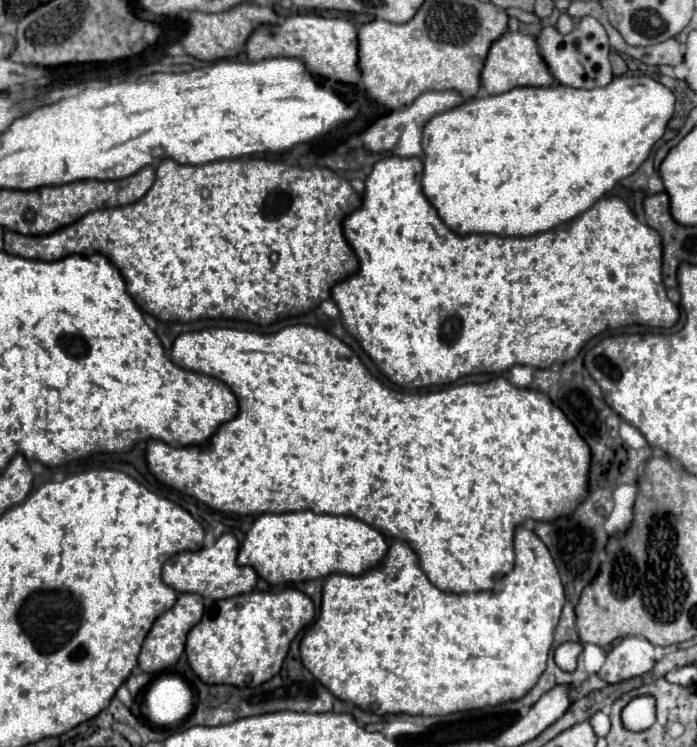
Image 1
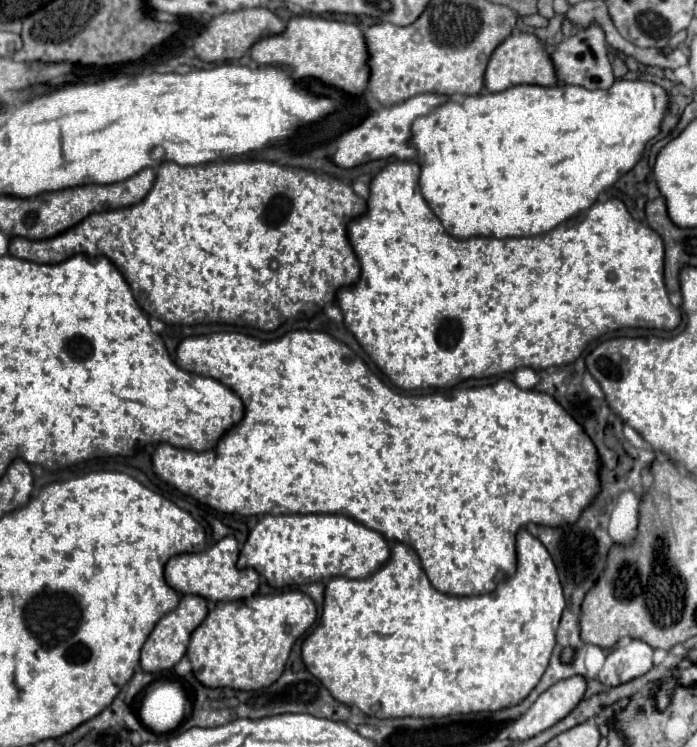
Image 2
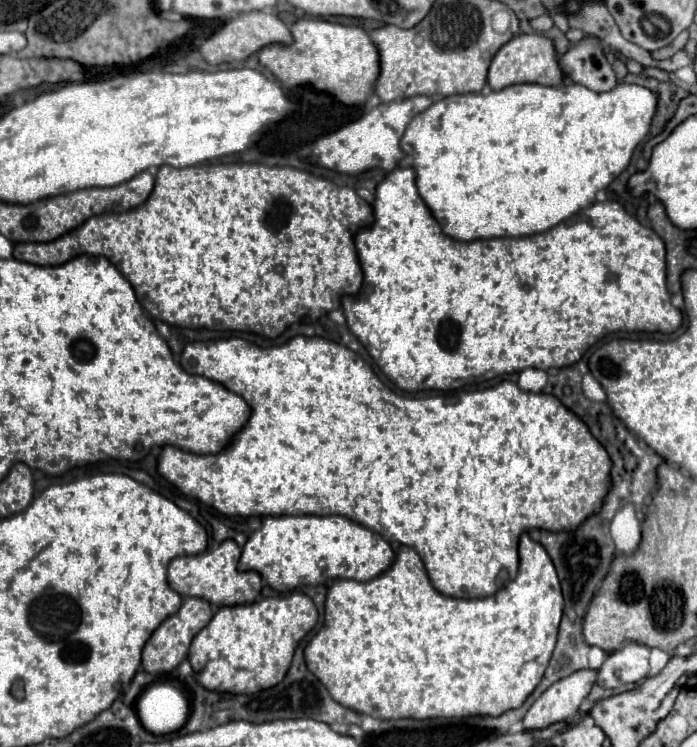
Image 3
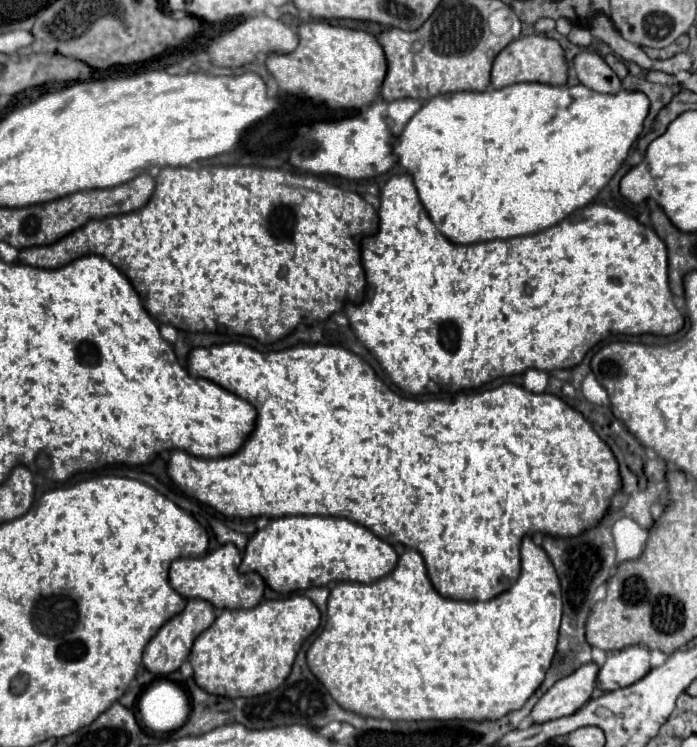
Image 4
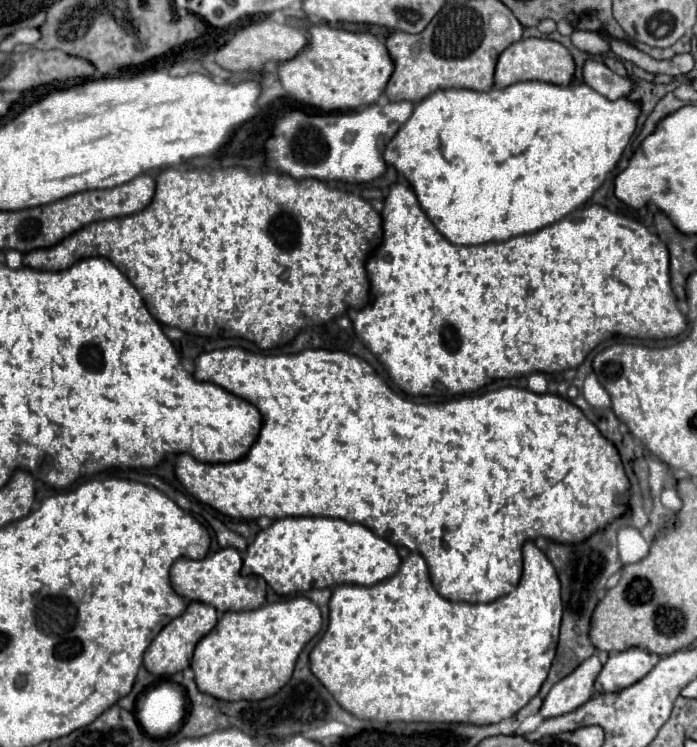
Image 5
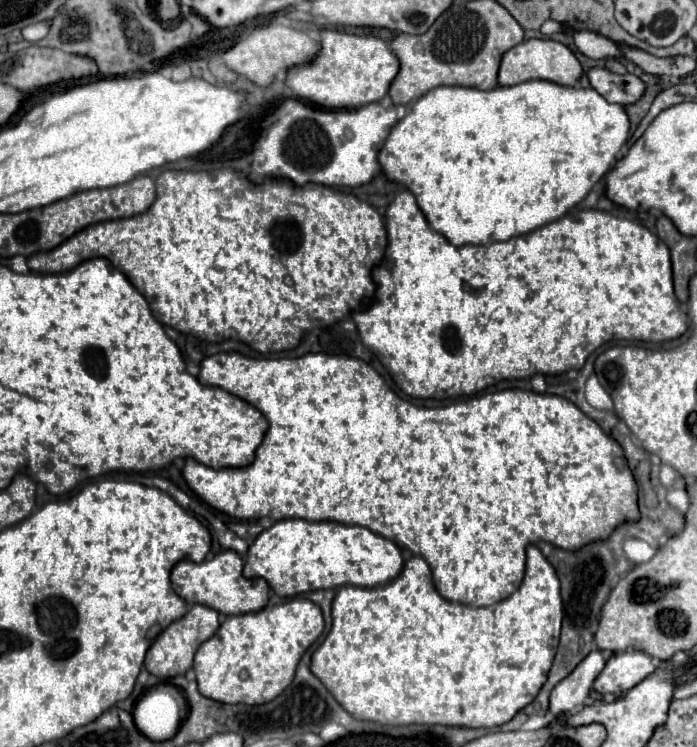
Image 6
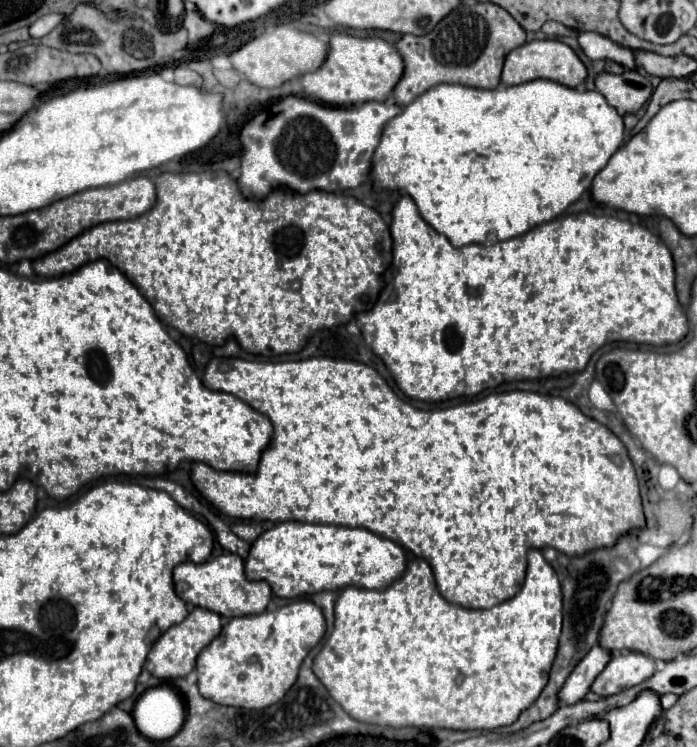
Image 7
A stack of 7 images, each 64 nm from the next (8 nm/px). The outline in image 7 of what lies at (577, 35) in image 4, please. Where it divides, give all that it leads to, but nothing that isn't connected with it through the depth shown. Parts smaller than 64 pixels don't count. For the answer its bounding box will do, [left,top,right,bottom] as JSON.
[578,32,636,70]

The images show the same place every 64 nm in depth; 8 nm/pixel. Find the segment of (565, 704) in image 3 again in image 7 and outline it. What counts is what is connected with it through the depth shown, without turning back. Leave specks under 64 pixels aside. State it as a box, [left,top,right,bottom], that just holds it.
[558,644,610,704]

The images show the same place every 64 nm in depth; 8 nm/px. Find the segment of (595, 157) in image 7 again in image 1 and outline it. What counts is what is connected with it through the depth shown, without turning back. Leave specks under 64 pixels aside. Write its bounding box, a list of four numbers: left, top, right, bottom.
[422,76,674,236]

